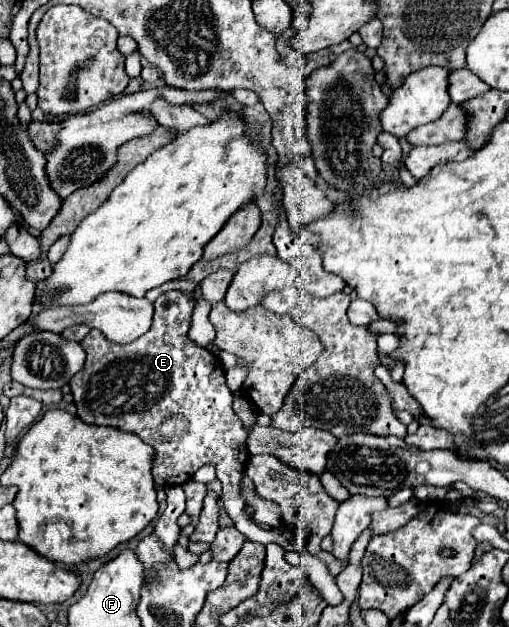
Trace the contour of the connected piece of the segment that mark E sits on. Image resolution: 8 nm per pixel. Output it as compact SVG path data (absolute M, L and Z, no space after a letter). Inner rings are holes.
M179 290L161 294L155 300L155 318L151 330L123 346L109 342L99 330L91 330L81 340L81 346L87 352L85 368L69 382L77 406L77 416L85 424L111 426L123 432L133 432L145 444L153 446L155 458L151 474L155 486L185 484L191 480L197 468L201 468L205 462L213 462L217 466L217 478L222 484L220 501L235 528L243 532L247 540L259 544L273 542L285 550L297 550L303 556L305 574L309 576L311 584L319 588L323 600L327 604L339 604L343 594L319 558L311 556L307 548L297 538L291 538L285 528L263 530L251 522L243 510L245 498L241 494L241 482L245 462L249 458L245 448L247 432L243 430L241 422L237 424L237 416L231 408L233 394L225 384L225 372L217 356L205 348L195 346L187 338L193 308L195 302ZM173 416L185 416L183 430L175 434L163 434L163 422Z

